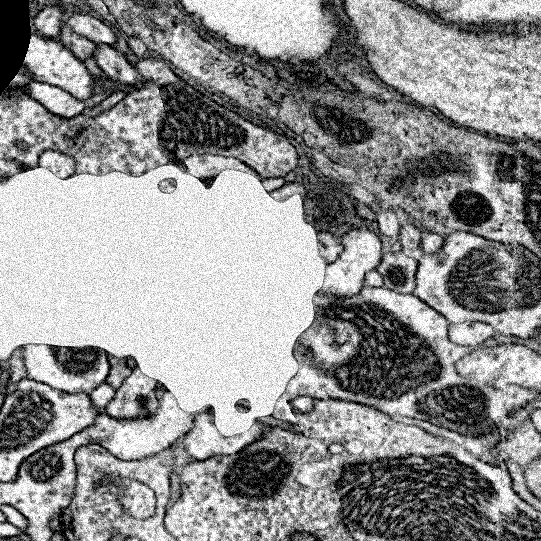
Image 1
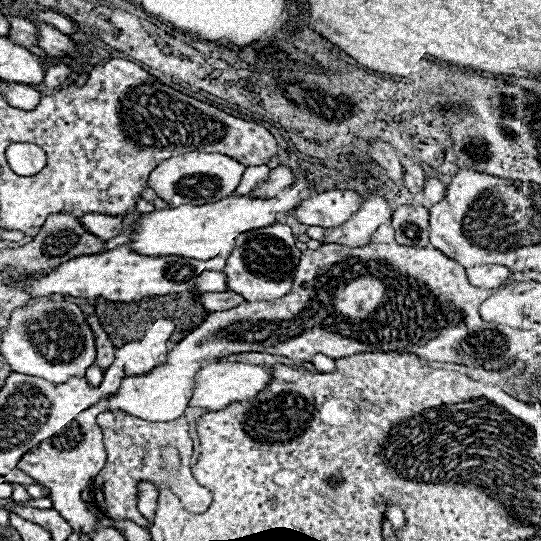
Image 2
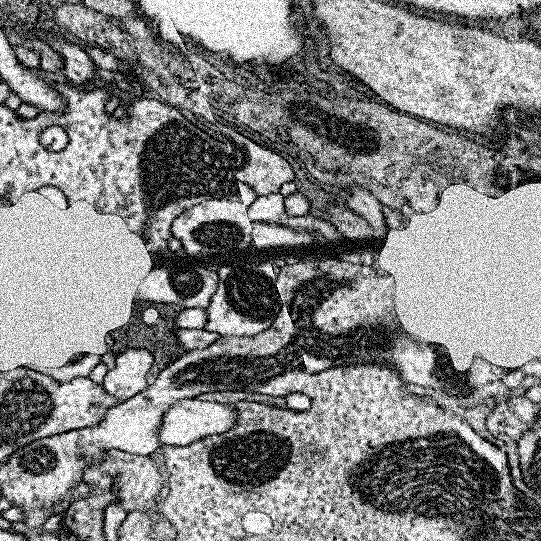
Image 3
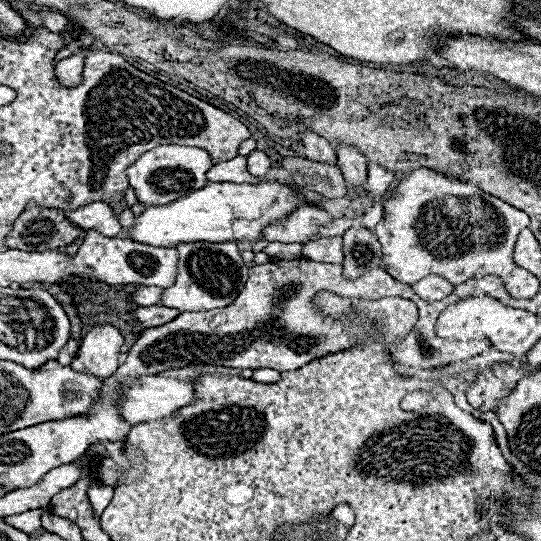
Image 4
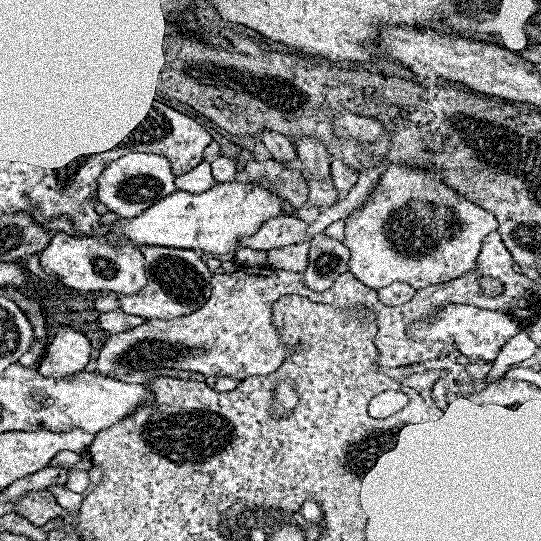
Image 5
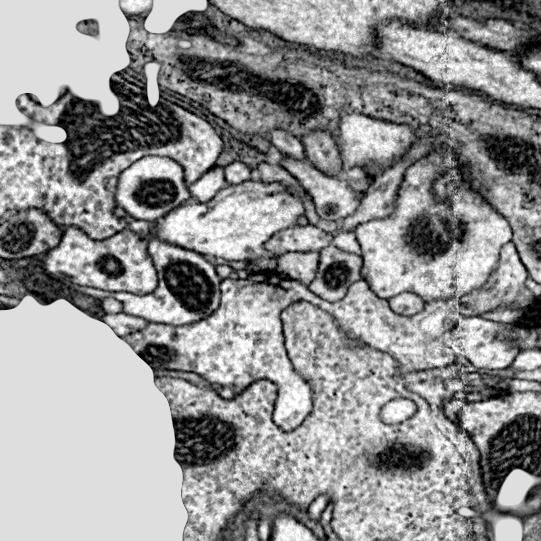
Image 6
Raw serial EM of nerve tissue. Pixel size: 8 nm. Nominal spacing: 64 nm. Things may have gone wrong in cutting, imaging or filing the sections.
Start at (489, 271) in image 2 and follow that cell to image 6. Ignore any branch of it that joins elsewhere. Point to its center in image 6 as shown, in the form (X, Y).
(409, 304)

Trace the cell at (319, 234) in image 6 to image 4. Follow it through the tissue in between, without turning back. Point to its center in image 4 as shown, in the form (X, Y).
(304, 223)

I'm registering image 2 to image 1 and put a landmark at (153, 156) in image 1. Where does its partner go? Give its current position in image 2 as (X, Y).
(118, 138)

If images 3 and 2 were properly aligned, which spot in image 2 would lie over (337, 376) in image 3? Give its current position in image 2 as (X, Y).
(367, 358)

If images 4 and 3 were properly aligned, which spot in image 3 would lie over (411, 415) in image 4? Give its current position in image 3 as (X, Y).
(426, 434)

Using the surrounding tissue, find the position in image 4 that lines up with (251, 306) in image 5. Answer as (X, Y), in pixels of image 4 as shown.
(284, 300)

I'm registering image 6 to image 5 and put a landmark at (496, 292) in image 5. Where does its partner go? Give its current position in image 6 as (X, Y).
(507, 302)

